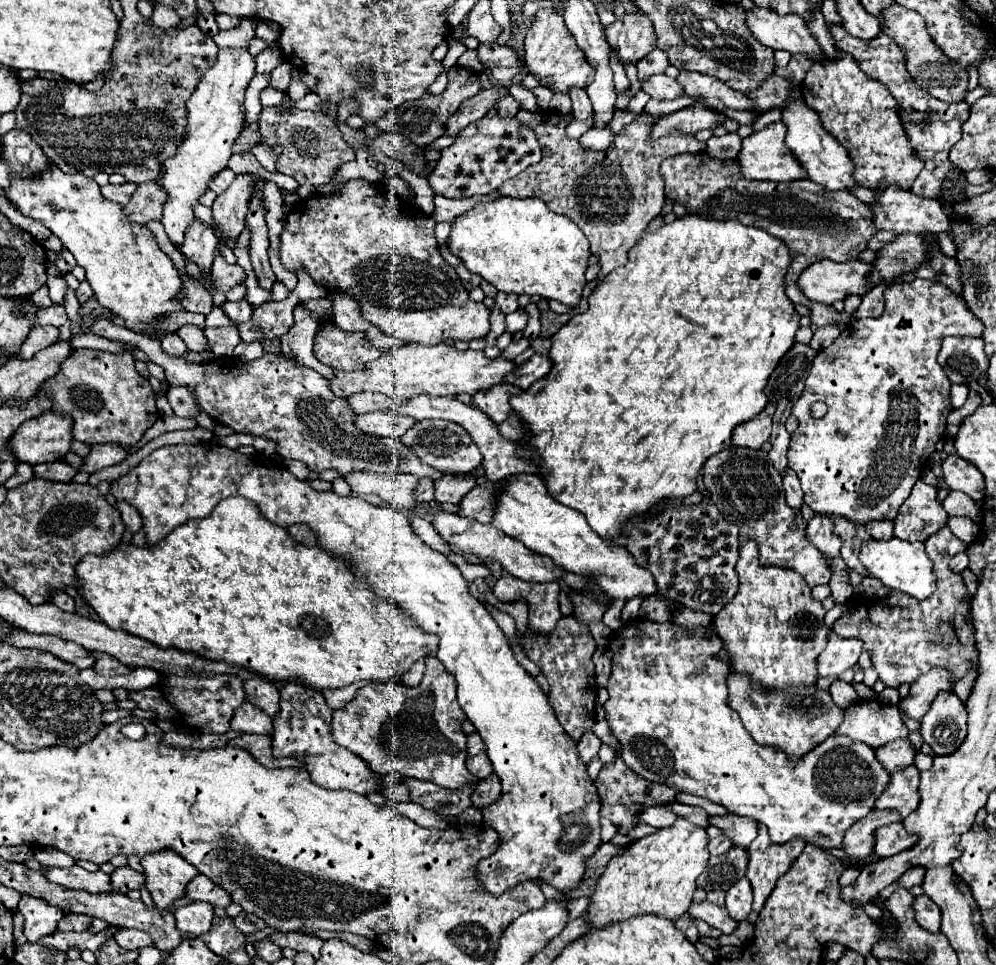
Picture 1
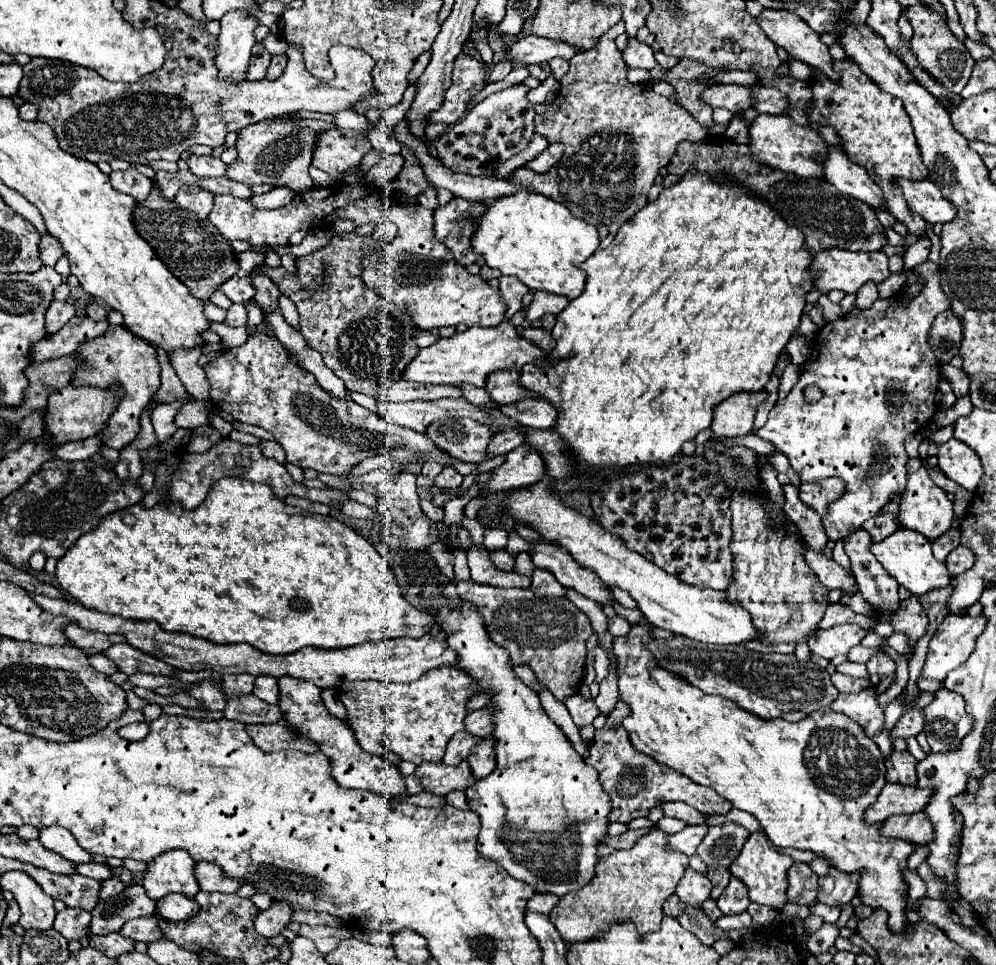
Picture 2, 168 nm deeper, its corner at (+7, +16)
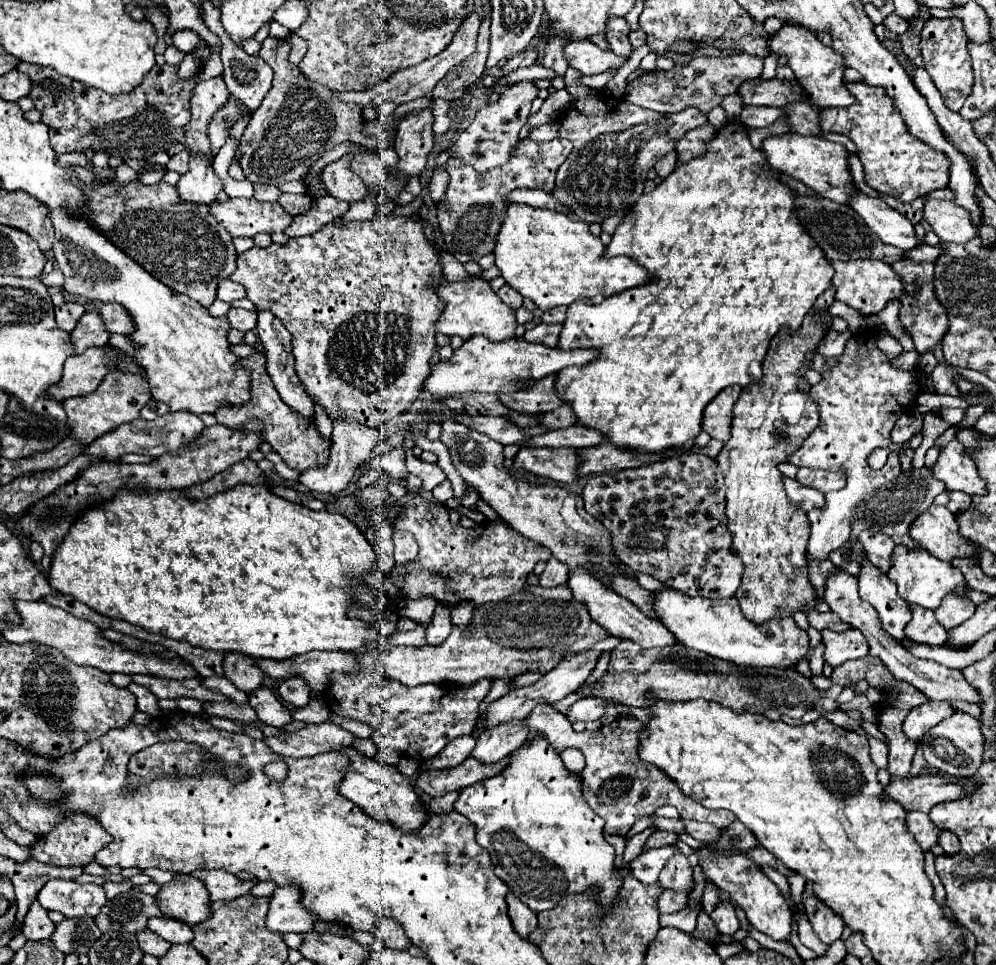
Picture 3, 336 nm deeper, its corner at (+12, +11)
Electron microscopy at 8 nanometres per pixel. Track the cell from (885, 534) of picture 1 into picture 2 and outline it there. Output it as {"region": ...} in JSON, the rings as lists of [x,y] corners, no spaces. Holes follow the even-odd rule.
{"region":[[[883,512],[883,514],[875,516],[875,518],[865,520],[863,528],[871,534],[873,542],[877,542],[877,540],[885,540],[885,536],[893,534],[893,532],[899,528],[899,524],[897,524],[897,518],[895,518],[893,514]]]}

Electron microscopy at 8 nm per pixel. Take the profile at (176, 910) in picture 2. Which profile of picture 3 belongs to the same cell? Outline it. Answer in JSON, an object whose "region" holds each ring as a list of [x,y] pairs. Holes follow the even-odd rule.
{"region":[[[156,917],[148,921],[148,929],[170,943],[190,943],[194,939],[194,933],[188,925],[180,921],[172,921],[168,917]]]}

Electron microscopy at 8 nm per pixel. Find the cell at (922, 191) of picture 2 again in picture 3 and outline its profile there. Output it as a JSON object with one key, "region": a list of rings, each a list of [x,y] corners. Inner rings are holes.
{"region":[[[928,199],[924,205],[924,219],[942,243],[968,243],[976,237],[970,213],[954,201]]]}

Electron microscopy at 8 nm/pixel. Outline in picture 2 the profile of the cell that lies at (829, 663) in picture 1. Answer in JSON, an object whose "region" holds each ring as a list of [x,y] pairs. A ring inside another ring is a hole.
{"region":[[[843,624],[843,626],[833,626],[827,630],[817,630],[809,638],[809,650],[825,660],[831,660],[839,654],[847,654],[853,646],[861,642],[861,638],[867,634],[867,630],[857,628],[857,624]]]}

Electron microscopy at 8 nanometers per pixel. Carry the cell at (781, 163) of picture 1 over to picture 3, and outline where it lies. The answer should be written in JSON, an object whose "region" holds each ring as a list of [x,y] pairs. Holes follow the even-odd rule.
{"region":[[[788,133],[788,135],[766,139],[762,149],[766,153],[770,167],[802,181],[806,187],[814,189],[820,197],[846,205],[850,201],[848,197],[852,197],[856,191],[852,189],[854,181],[852,181],[850,167],[848,167],[848,151],[840,143],[832,143],[820,137],[804,137],[798,133]]]}

